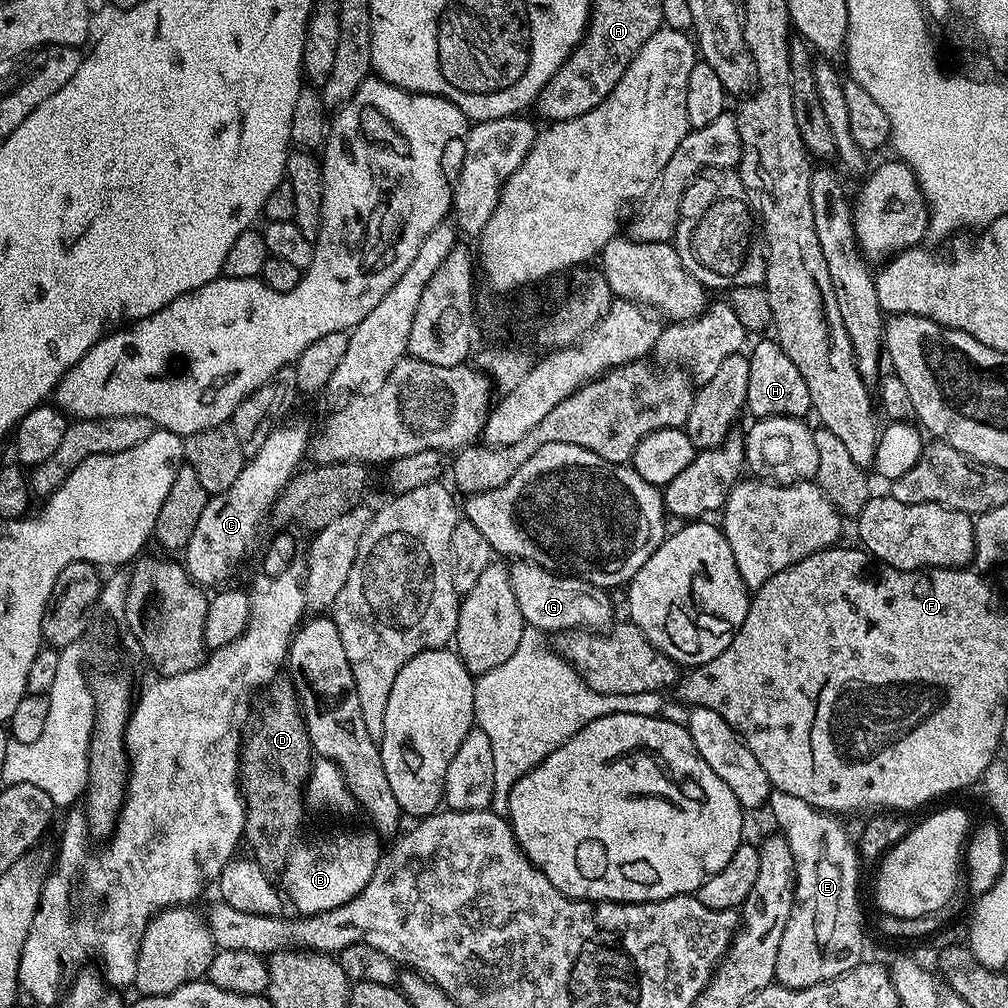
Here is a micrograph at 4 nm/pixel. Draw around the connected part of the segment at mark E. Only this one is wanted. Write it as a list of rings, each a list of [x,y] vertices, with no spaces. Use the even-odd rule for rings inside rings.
[[[773,791],[772,795],[769,796],[767,807],[772,808],[773,814],[776,815],[776,820],[780,823],[781,828],[779,828],[779,831],[787,840],[792,851],[792,857],[796,860],[796,886],[792,902],[792,913],[790,914],[790,922],[786,922],[786,930],[782,934],[782,946],[778,946],[778,966],[776,967],[775,983],[787,988],[809,988],[815,984],[820,984],[823,980],[833,980],[835,976],[846,974],[858,962],[858,956],[855,956],[852,952],[860,952],[864,948],[864,920],[860,917],[860,876],[862,876],[860,857],[854,847],[853,837],[848,837],[847,830],[836,821],[839,819],[835,815],[802,802],[802,798],[794,798],[794,794],[777,791]]]

